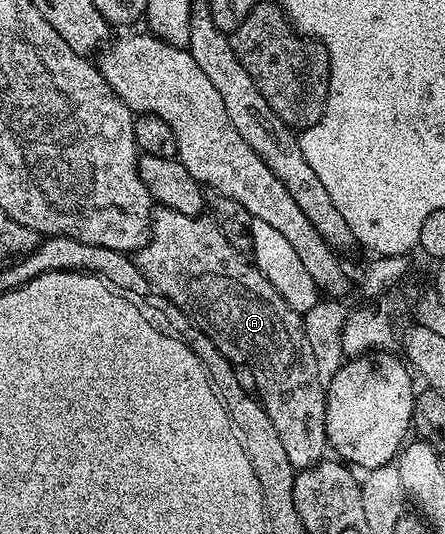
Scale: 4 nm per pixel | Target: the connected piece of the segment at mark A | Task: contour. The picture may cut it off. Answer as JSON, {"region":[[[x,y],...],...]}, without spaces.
{"region":[[[157,208],[152,215],[152,235],[135,254],[134,260],[149,286],[153,290],[156,288],[168,305],[182,310],[208,336],[210,343],[214,343],[214,347],[226,355],[228,361],[254,371],[258,400],[274,422],[292,468],[297,471],[309,469],[325,460],[329,452],[326,385],[319,379],[317,364],[314,363],[306,331],[301,325],[301,314],[293,311],[290,303],[286,303],[286,299],[274,291],[270,279],[266,279],[266,275],[262,275],[262,271],[243,252],[230,244],[211,216],[191,217],[173,209]]]}

